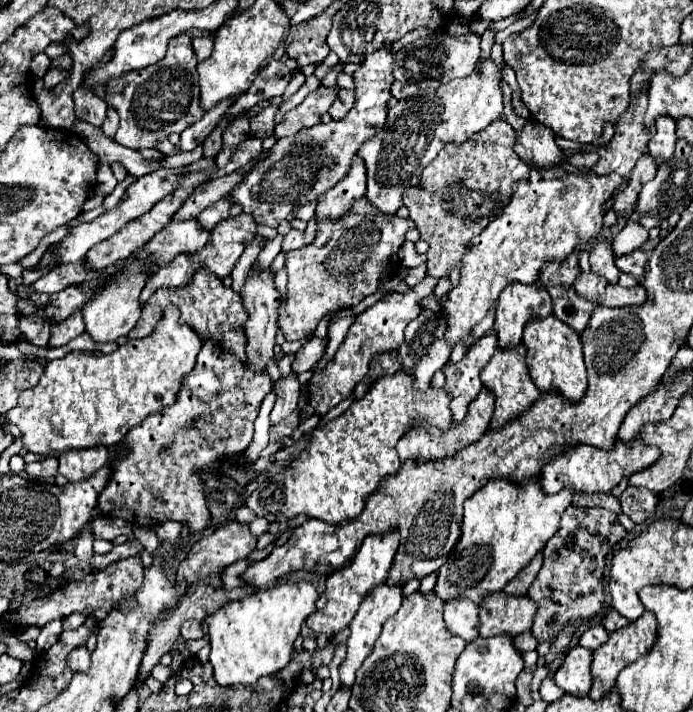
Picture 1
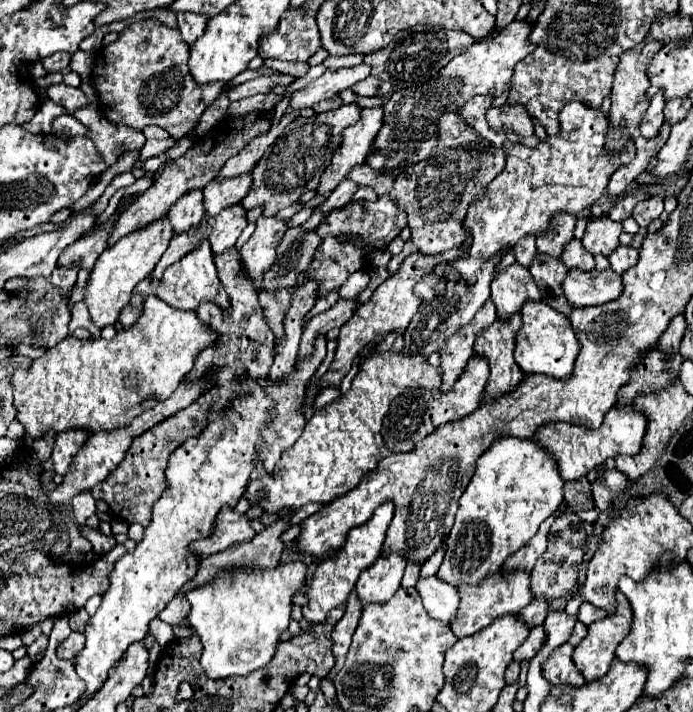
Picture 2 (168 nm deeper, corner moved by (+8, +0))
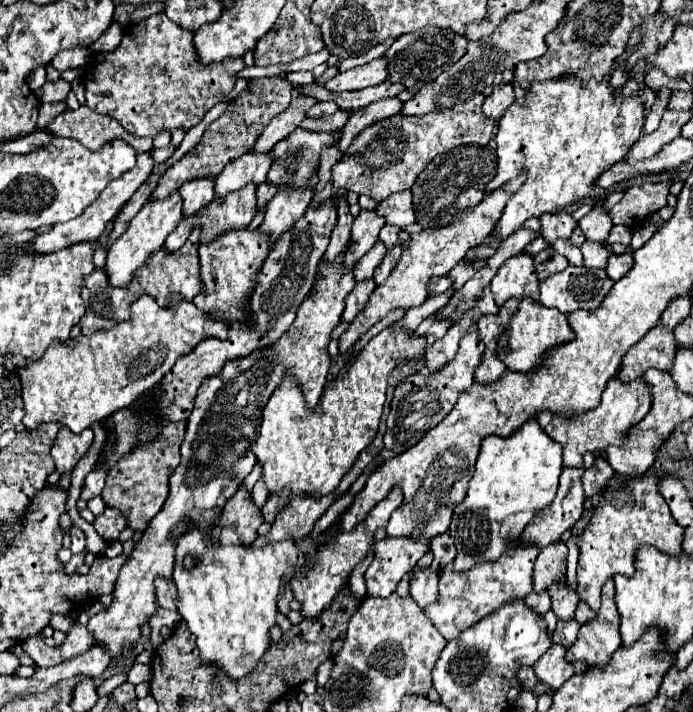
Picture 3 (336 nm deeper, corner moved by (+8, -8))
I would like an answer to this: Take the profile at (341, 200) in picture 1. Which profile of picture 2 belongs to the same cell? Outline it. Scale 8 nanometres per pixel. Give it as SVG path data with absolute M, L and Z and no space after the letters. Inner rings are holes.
M384 107L362 109L362 119L358 119L358 123L346 127L346 131L342 131L342 143L340 143L338 151L334 153L330 167L326 167L326 171L322 175L318 193L336 189L338 183L342 179L346 179L346 173L354 165L360 165L366 159L370 145L374 143L374 135L382 127L382 115L384 115Z

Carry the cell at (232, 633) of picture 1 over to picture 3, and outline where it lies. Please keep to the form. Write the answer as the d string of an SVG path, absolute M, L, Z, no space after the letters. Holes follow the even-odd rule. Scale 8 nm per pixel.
M224 527L220 545L214 547L200 531L188 531L178 539L178 557L198 557L192 571L182 563L174 569L178 587L178 613L196 635L198 651L204 663L218 667L230 679L246 677L260 663L270 647L270 629L276 627L280 587L288 577L304 567L304 557L290 541L264 547L244 547L232 527Z

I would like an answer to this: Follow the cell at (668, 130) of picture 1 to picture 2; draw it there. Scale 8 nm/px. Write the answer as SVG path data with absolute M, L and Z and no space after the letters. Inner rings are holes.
M658 91L652 99L650 99L650 105L646 109L646 115L642 117L642 123L640 123L640 133L646 137L646 139L652 139L660 127L664 123L664 95L662 91Z

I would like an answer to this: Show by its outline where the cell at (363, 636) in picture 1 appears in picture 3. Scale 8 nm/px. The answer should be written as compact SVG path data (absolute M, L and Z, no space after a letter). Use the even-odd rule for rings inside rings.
M386 537L382 541L374 543L374 561L370 563L364 579L366 589L370 597L388 597L396 591L396 585L400 583L402 575L408 573L416 561L428 551L426 543L414 543L414 539L398 539L398 537Z

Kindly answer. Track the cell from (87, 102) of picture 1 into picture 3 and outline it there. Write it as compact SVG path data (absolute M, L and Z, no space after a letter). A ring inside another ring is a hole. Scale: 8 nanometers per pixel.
M58 79L56 83L46 81L46 83L36 91L36 95L38 95L38 99L40 99L42 103L62 103L62 101L66 101L68 91L70 91L70 83L66 83L64 79Z

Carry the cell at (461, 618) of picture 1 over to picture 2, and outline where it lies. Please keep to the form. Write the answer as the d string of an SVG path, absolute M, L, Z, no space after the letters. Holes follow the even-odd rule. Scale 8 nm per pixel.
M420 577L416 589L430 617L442 623L450 623L454 619L460 603L458 591L454 587L450 587L446 581L440 581L438 577Z

